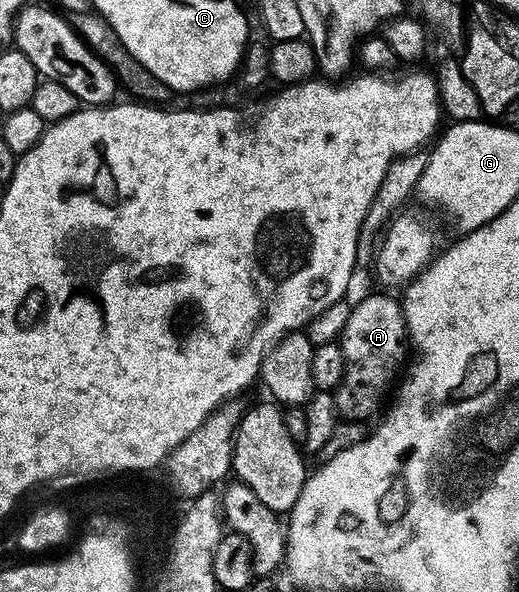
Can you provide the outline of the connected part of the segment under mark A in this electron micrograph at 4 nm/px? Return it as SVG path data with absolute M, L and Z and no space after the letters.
M383 295L387 296L371 296L368 300L361 301L352 310L351 317L343 328L341 347L348 363L347 375L334 397L338 411L342 415L344 412L351 420L363 420L366 416L373 415L379 407L382 409L387 391L396 387L409 364L409 337L404 305L389 297L392 295Z

